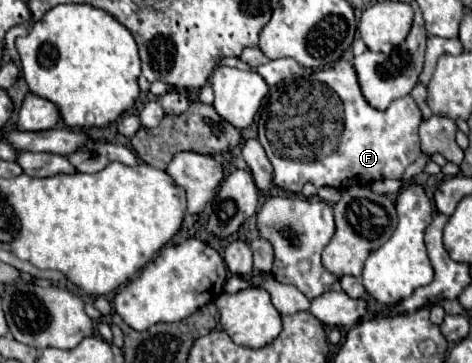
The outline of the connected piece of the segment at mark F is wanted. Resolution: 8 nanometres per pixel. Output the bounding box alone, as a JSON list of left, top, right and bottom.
[258,60,422,192]

